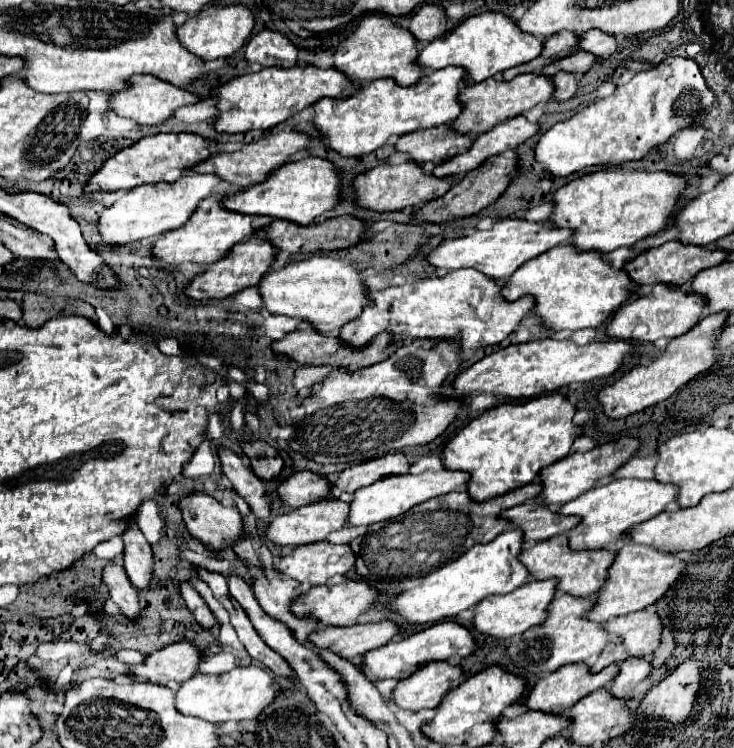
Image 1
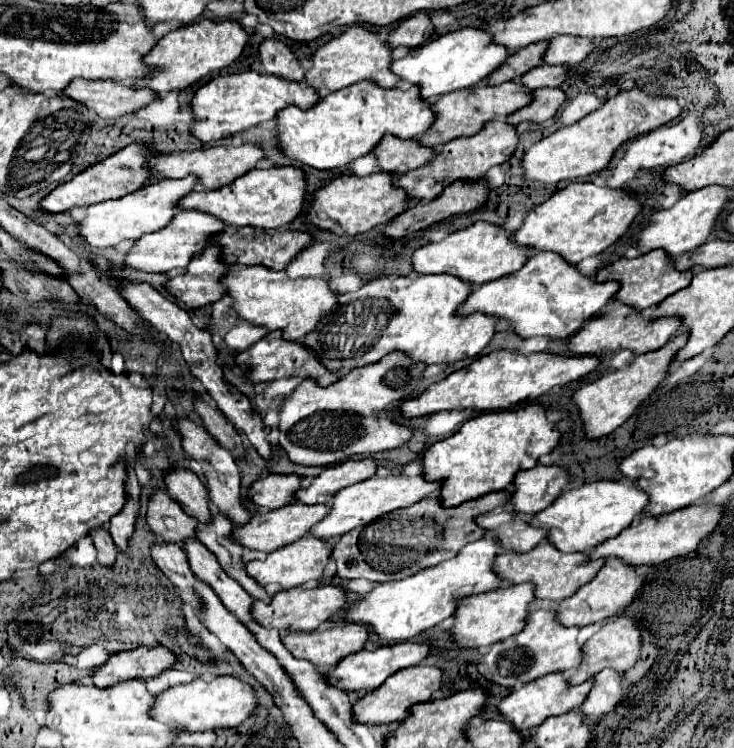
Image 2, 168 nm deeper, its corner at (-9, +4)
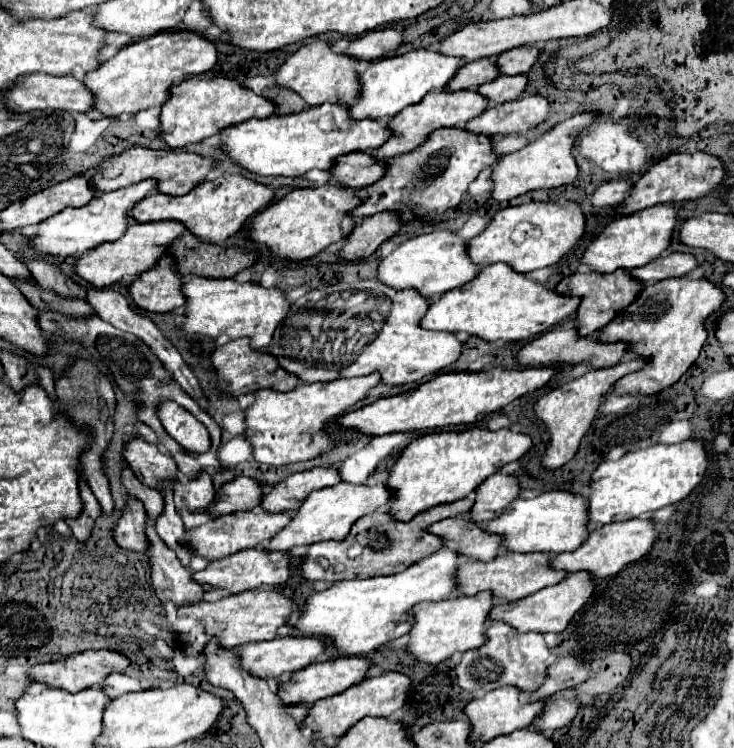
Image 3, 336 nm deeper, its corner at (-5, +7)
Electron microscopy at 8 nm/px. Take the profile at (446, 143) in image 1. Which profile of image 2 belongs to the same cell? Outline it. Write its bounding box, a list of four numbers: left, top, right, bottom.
[371,135,433,175]

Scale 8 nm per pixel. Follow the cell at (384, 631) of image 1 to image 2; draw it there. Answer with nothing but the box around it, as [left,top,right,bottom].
[283,623,369,673]

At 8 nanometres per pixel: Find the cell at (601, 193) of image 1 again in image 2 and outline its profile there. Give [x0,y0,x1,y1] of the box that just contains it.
[511,183,641,265]

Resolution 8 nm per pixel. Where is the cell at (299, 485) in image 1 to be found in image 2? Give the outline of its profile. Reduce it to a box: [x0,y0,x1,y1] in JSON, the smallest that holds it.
[247,475,301,509]

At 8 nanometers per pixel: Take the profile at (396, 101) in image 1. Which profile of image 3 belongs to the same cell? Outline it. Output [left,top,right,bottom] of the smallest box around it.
[221,104,391,176]

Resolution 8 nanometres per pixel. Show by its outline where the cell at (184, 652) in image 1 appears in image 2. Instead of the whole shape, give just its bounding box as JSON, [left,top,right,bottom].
[93,647,175,687]

